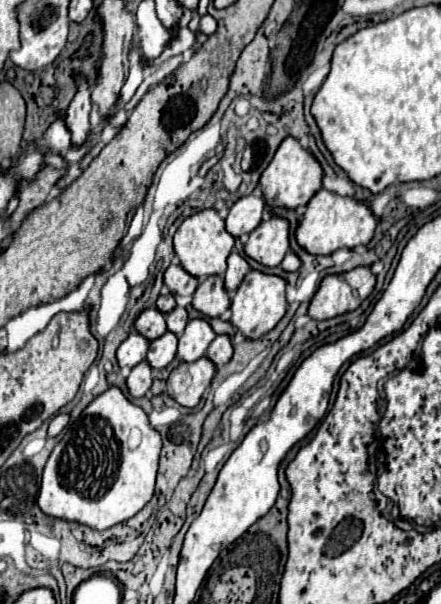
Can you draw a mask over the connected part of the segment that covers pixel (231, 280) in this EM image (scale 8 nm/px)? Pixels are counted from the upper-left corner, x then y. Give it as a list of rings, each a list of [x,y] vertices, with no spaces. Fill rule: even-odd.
[[[233,252],[227,258],[227,272],[225,272],[225,288],[229,292],[229,296],[235,294],[235,290],[239,288],[239,284],[243,282],[245,274],[249,272],[249,264],[243,256],[239,256],[237,252]]]

